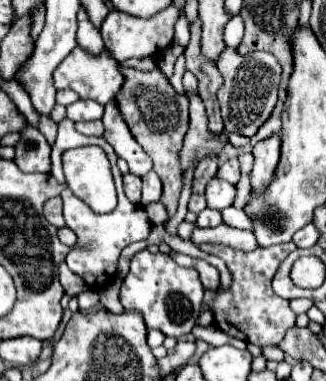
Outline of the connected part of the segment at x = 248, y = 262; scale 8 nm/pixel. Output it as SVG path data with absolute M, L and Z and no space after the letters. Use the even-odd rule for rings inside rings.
M294 242L288 244L278 244L270 248L256 248L252 252L240 252L230 246L222 244L200 244L200 250L208 254L220 256L228 270L234 274L232 286L222 292L216 292L214 302L210 304L210 310L214 312L214 324L226 332L228 336L240 338L244 342L252 342L258 346L268 346L268 344L280 344L284 338L284 332L294 326L296 314L290 310L288 300L280 298L272 290L272 278L280 266L280 262L294 250Z

